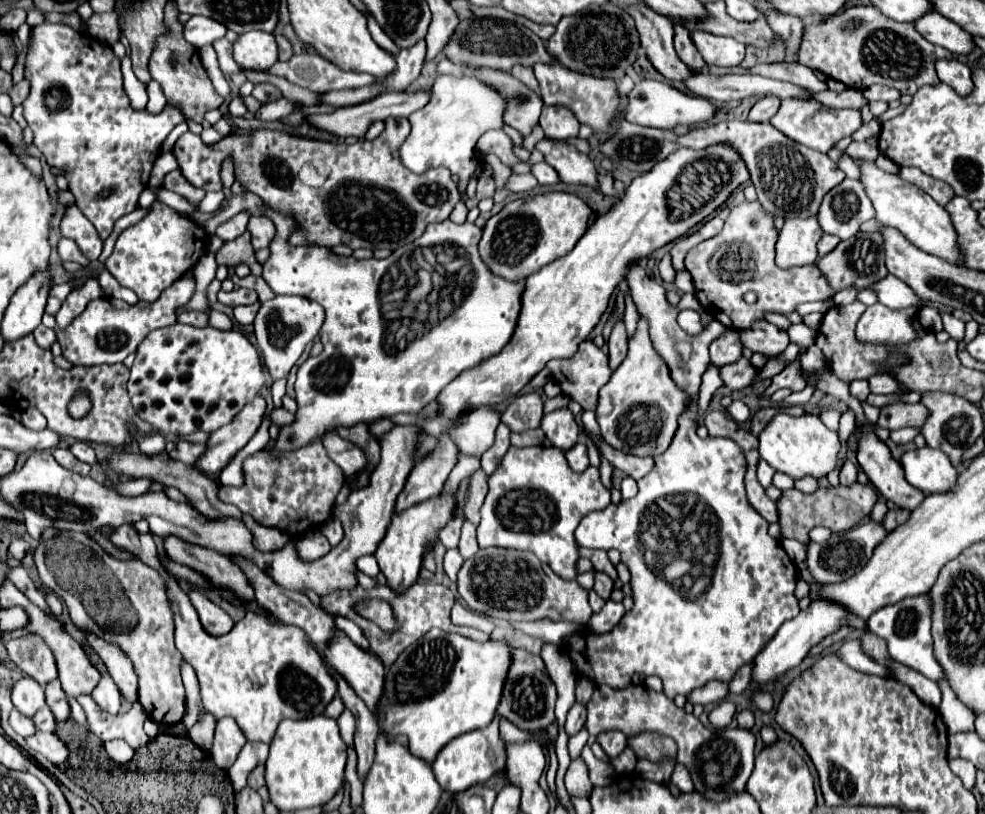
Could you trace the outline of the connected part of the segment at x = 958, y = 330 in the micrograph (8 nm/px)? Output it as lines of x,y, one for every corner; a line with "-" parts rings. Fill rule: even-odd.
939,311
939,315
941,315
943,330
947,331
955,341
961,341
965,335
965,323
947,311

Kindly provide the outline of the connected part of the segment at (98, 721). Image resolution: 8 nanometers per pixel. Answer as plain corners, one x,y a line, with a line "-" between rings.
81,695
81,707
87,715
87,727
93,735
97,735
103,743
113,739
123,739
131,749
139,749
147,745
149,735
143,729
143,721
147,719
147,713
141,709
141,705
133,705
133,711
129,711
125,717
115,717
105,711
101,711
91,697

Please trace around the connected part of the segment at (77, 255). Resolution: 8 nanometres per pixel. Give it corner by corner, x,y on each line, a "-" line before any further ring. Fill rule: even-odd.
67,237
59,239
59,255
61,255
63,261
72,261
83,267
89,265
89,261
83,256
77,244

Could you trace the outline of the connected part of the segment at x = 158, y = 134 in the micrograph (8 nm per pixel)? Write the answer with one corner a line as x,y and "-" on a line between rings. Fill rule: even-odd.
41,23
31,29
31,41
25,55
25,79
31,85
27,99
23,101
23,115
35,133
35,147
43,153
49,165
67,165
69,189
77,199
77,207
95,225
99,237
105,241
117,219
137,209
139,193
147,187
153,161
161,151
163,139
183,121
183,113
165,107
163,113
151,115
147,111
135,111
129,105
129,97
123,89
121,61
109,45
95,41
93,37
79,33
63,23
-
105,187
113,187
115,193
101,199
97,193

